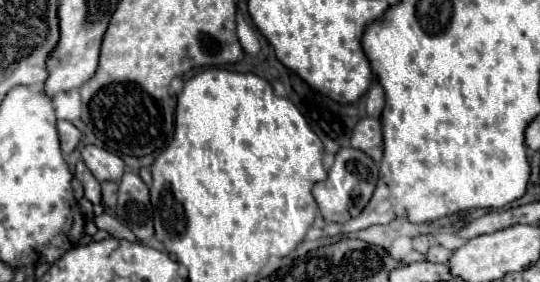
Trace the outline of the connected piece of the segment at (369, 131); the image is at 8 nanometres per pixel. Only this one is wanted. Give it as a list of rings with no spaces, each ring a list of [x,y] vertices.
[[[365,116],[357,122],[351,136],[351,146],[357,150],[363,150],[369,158],[379,162],[383,158],[383,132],[381,132],[381,120]]]

